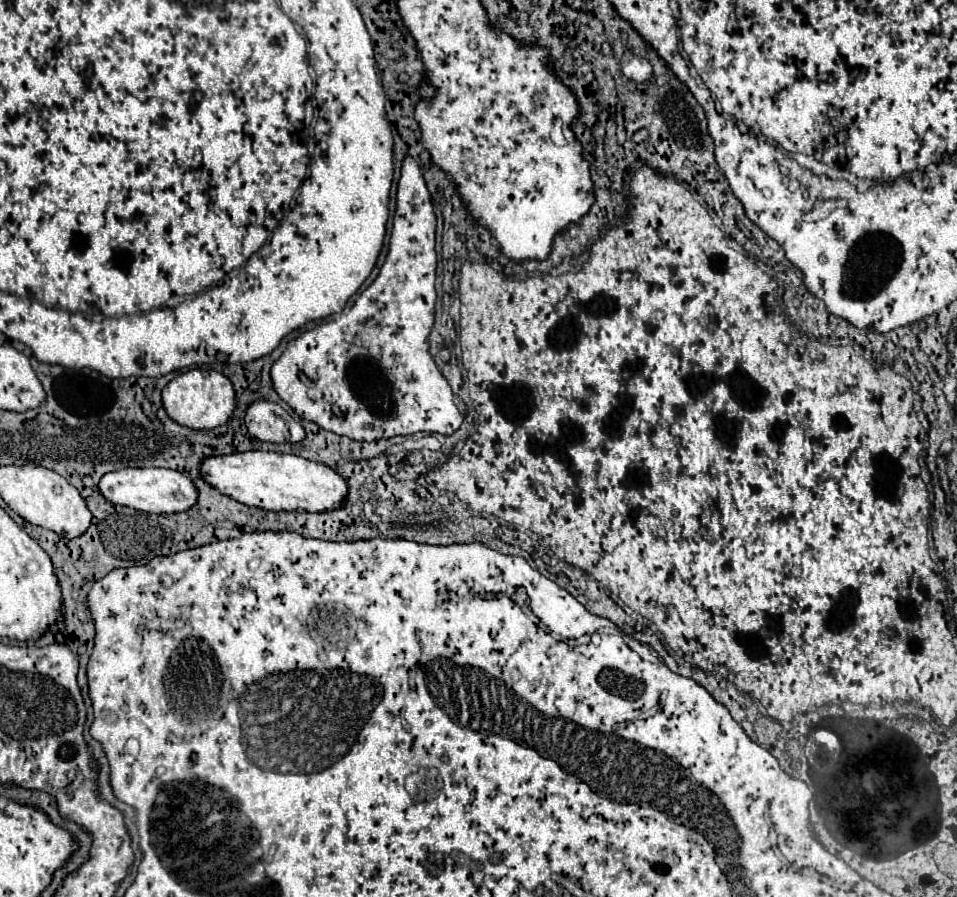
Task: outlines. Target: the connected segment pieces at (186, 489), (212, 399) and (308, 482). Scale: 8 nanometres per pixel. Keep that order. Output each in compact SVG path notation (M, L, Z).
M119 469L115 473L105 473L99 481L99 491L111 503L157 515L189 511L197 505L199 499L199 491L193 481L173 469Z
M189 369L167 383L167 387L163 389L163 407L167 415L179 425L191 429L215 429L219 425L225 425L233 415L235 389L233 383L217 371Z
M245 451L245 453L209 457L201 465L201 473L203 479L209 485L213 485L217 491L229 495L231 499L243 505L267 511L325 513L341 509L349 495L349 485L337 471L333 471L325 463L315 463L289 453Z

